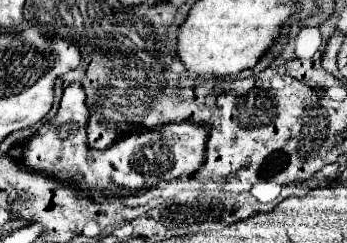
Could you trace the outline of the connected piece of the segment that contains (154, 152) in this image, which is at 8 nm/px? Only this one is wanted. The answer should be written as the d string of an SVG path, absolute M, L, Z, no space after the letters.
M71 83L63 91L61 107L53 119L49 119L35 135L23 153L23 165L55 177L61 183L73 183L79 189L103 195L135 193L147 185L155 187L159 181L181 175L193 175L205 161L207 127L195 121L163 125L161 131L143 131L125 139L125 145L113 145L105 151L91 149L87 145L87 123L89 107L85 91L79 83Z

